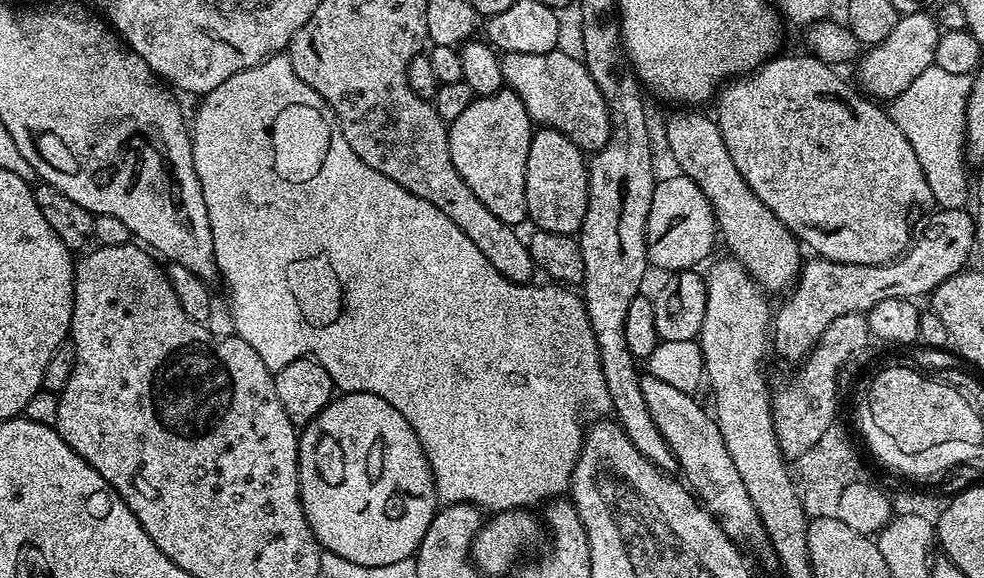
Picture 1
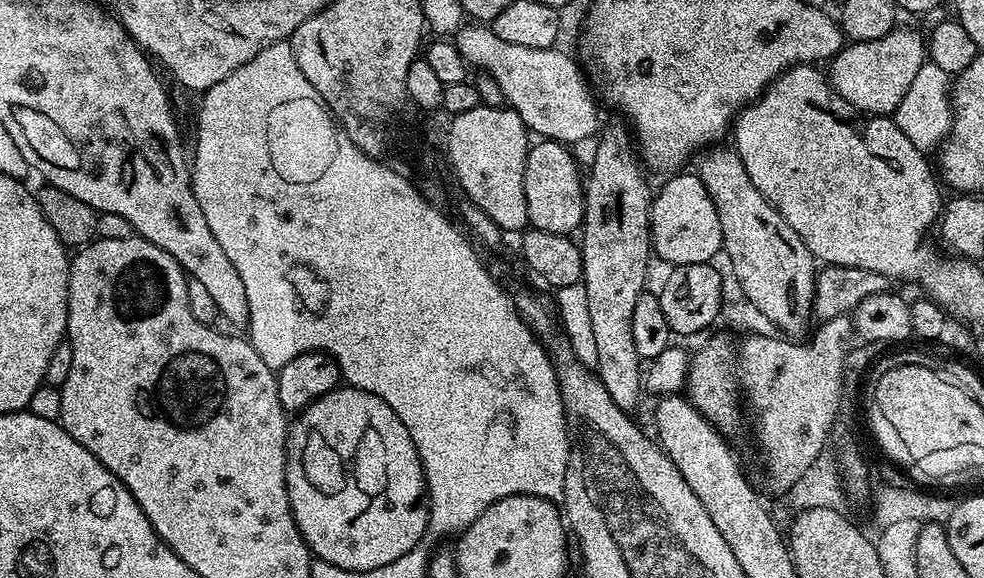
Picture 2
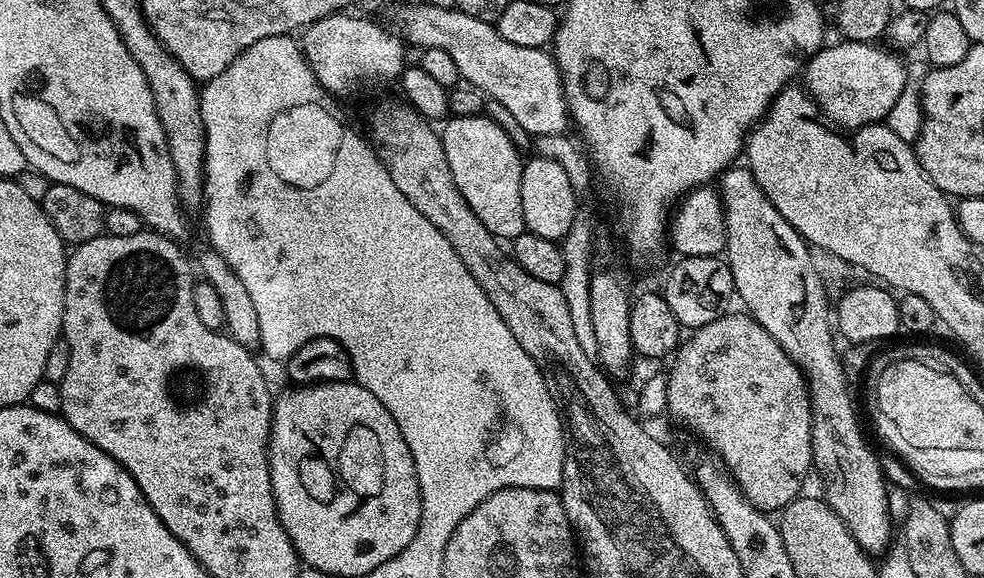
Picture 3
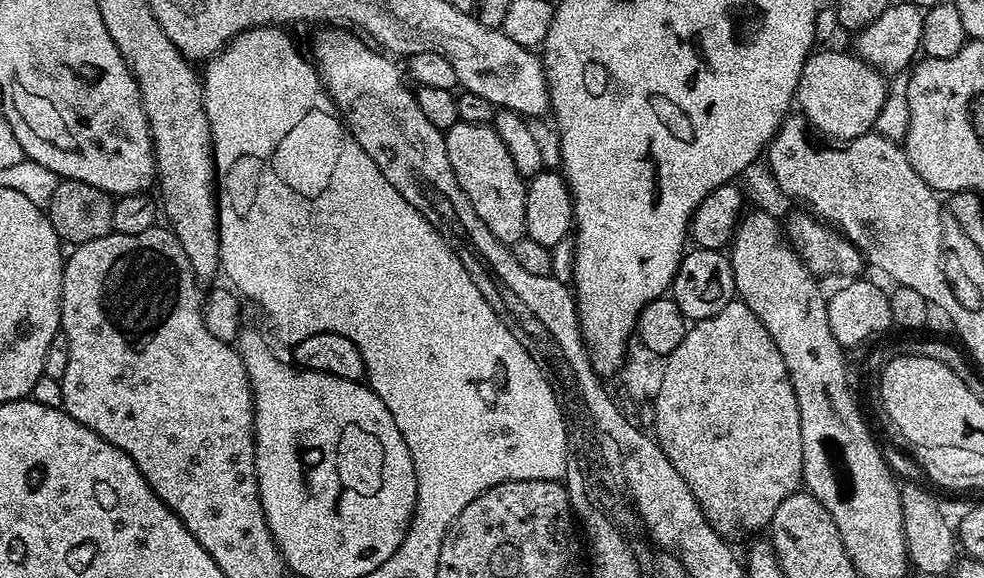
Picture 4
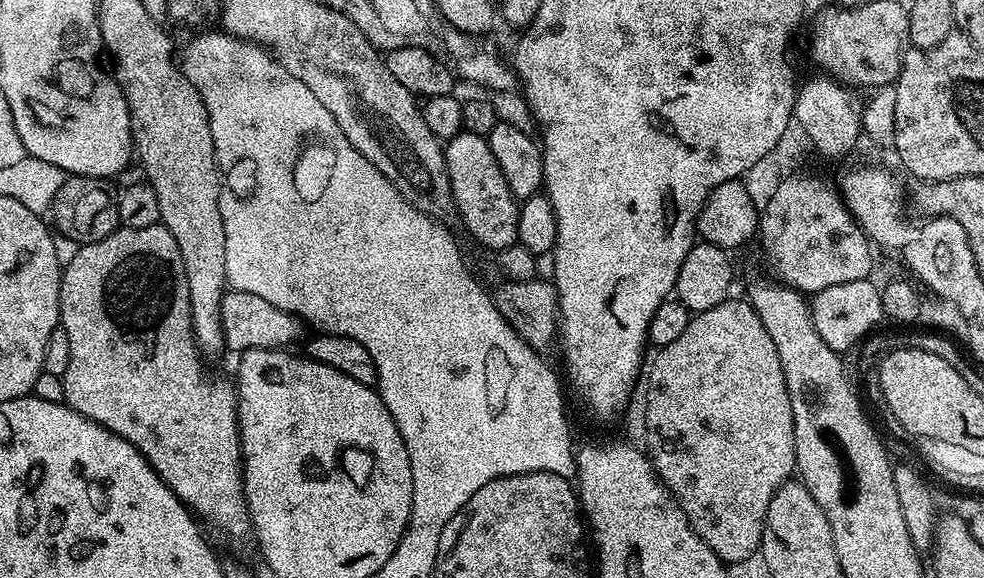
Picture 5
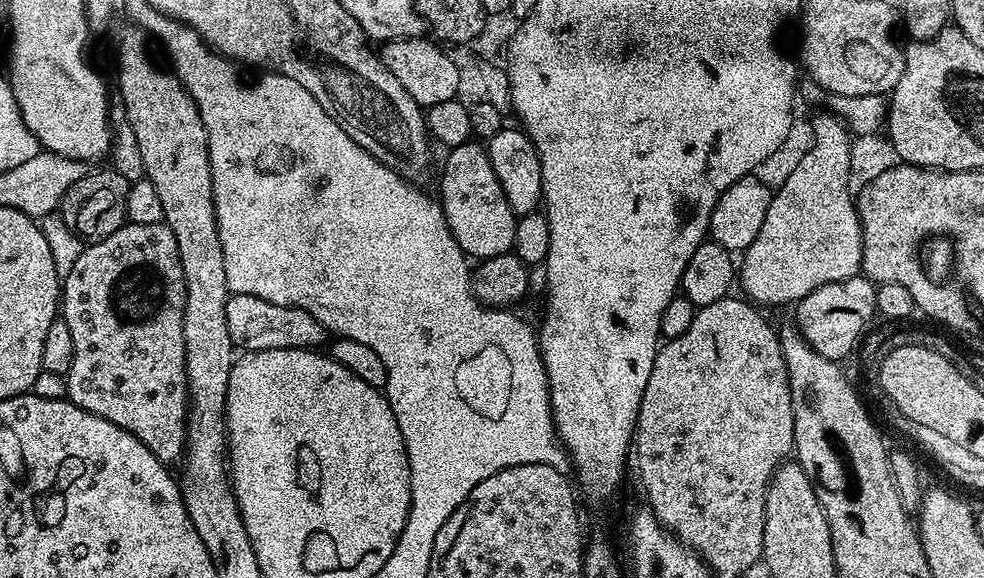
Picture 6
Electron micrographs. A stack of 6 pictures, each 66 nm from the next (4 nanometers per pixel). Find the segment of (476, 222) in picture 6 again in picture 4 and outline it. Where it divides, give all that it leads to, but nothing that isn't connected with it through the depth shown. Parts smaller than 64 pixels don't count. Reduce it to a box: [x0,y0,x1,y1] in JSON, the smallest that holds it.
[444,123,526,246]

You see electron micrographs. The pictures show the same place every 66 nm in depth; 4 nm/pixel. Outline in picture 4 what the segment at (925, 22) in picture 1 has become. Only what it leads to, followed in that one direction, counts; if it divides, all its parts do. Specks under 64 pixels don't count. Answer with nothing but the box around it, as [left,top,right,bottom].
[794,50,889,142]

